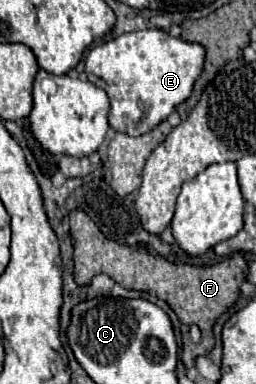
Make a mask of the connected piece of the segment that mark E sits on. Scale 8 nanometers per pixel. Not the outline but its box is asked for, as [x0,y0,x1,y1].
[84,29,204,137]

